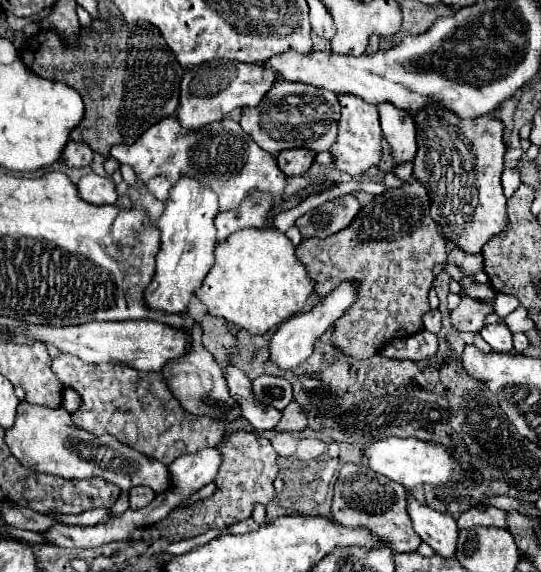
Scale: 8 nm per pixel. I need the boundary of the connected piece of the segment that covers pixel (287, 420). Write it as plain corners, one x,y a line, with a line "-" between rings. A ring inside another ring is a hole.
290,401
290,405
284,409
280,423
276,425
276,431
302,431
306,427
308,427
306,413
302,413
302,409
298,409
298,405
294,405
294,401

